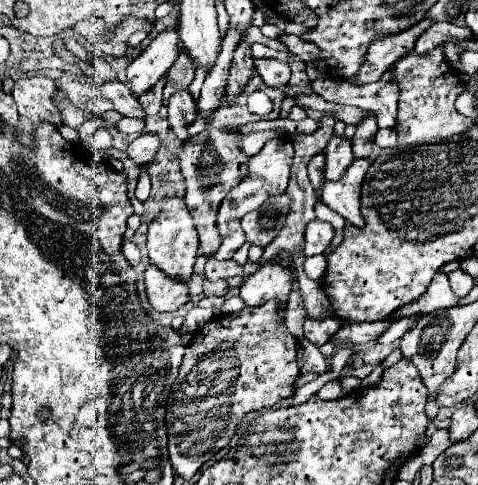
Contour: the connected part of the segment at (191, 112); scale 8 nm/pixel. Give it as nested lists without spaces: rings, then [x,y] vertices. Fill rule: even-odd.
[[[186,89],[176,91],[170,99],[170,105],[168,105],[168,123],[180,141],[190,139],[186,127],[192,125],[196,121],[196,117],[198,117],[196,103],[194,103],[192,95]]]

